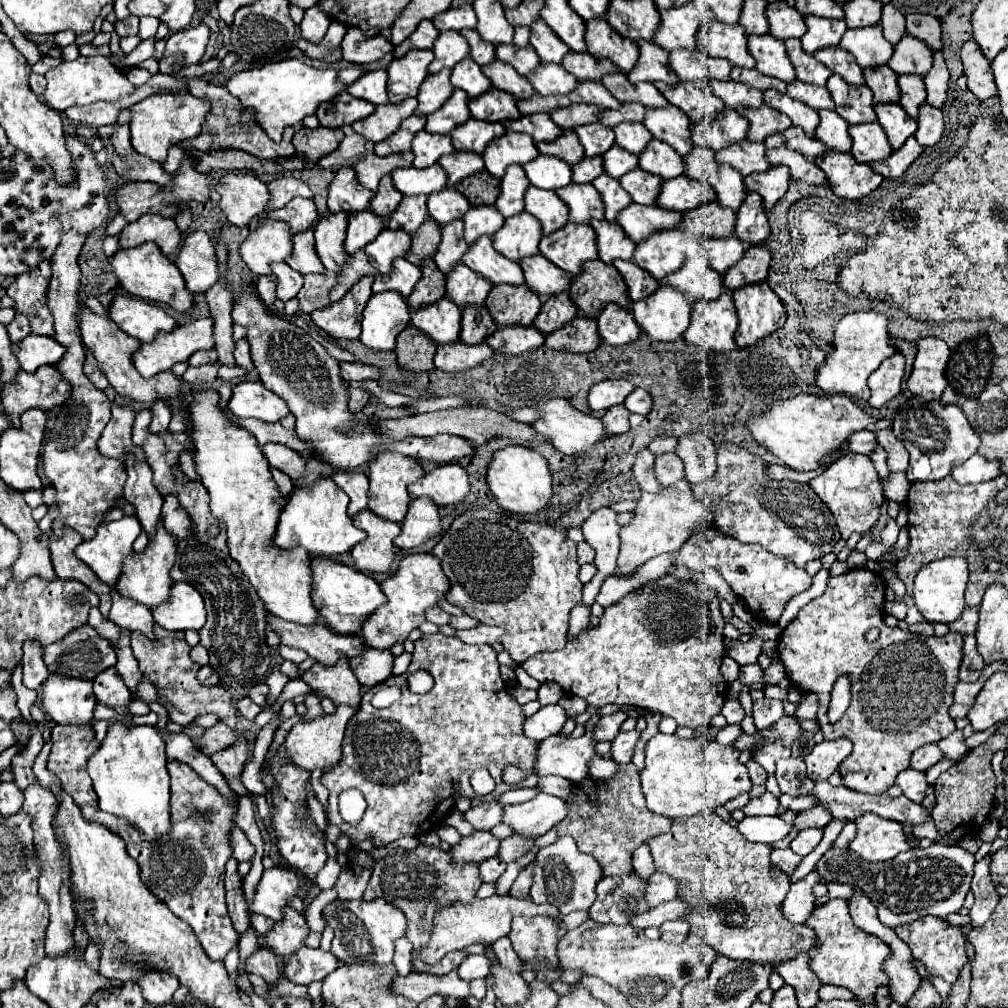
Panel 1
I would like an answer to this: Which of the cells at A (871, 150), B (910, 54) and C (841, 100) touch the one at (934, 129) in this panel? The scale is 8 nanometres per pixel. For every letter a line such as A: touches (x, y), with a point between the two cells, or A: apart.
A: apart
B: apart
C: apart

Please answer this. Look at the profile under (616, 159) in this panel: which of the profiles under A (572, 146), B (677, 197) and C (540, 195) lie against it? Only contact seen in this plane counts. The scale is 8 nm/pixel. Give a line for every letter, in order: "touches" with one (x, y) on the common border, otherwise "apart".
A: apart
B: apart
C: apart

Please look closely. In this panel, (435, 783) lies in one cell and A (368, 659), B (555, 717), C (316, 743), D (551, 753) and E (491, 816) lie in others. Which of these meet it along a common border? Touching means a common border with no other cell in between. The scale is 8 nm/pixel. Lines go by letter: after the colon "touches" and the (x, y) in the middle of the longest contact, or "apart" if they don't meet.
A: touches (378, 683)
B: touches (525, 734)
C: touches (344, 733)
D: touches (536, 756)
E: touches (489, 800)

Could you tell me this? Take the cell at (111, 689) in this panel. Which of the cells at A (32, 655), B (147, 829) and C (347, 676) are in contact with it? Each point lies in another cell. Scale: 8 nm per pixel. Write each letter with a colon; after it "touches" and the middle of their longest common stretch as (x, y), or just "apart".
A: apart
B: touches (127, 725)
C: apart

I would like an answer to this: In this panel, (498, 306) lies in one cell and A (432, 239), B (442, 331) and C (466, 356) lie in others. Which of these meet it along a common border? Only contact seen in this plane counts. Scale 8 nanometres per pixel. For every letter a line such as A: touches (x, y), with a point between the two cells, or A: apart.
A: apart
B: apart
C: apart

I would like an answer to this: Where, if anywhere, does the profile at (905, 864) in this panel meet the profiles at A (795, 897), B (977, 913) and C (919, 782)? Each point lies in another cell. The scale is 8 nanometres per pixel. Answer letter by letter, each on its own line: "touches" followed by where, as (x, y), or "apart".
A: touches (818, 874)
B: touches (971, 876)
C: apart

